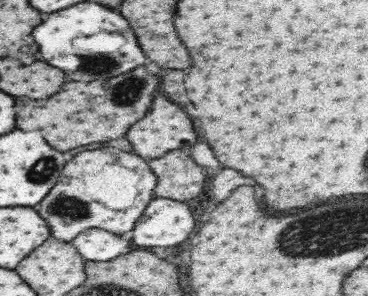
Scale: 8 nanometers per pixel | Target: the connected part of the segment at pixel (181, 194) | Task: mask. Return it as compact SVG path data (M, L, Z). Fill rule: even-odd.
M182 150L150 160L150 168L158 176L155 197L190 200L204 190L204 170Z

